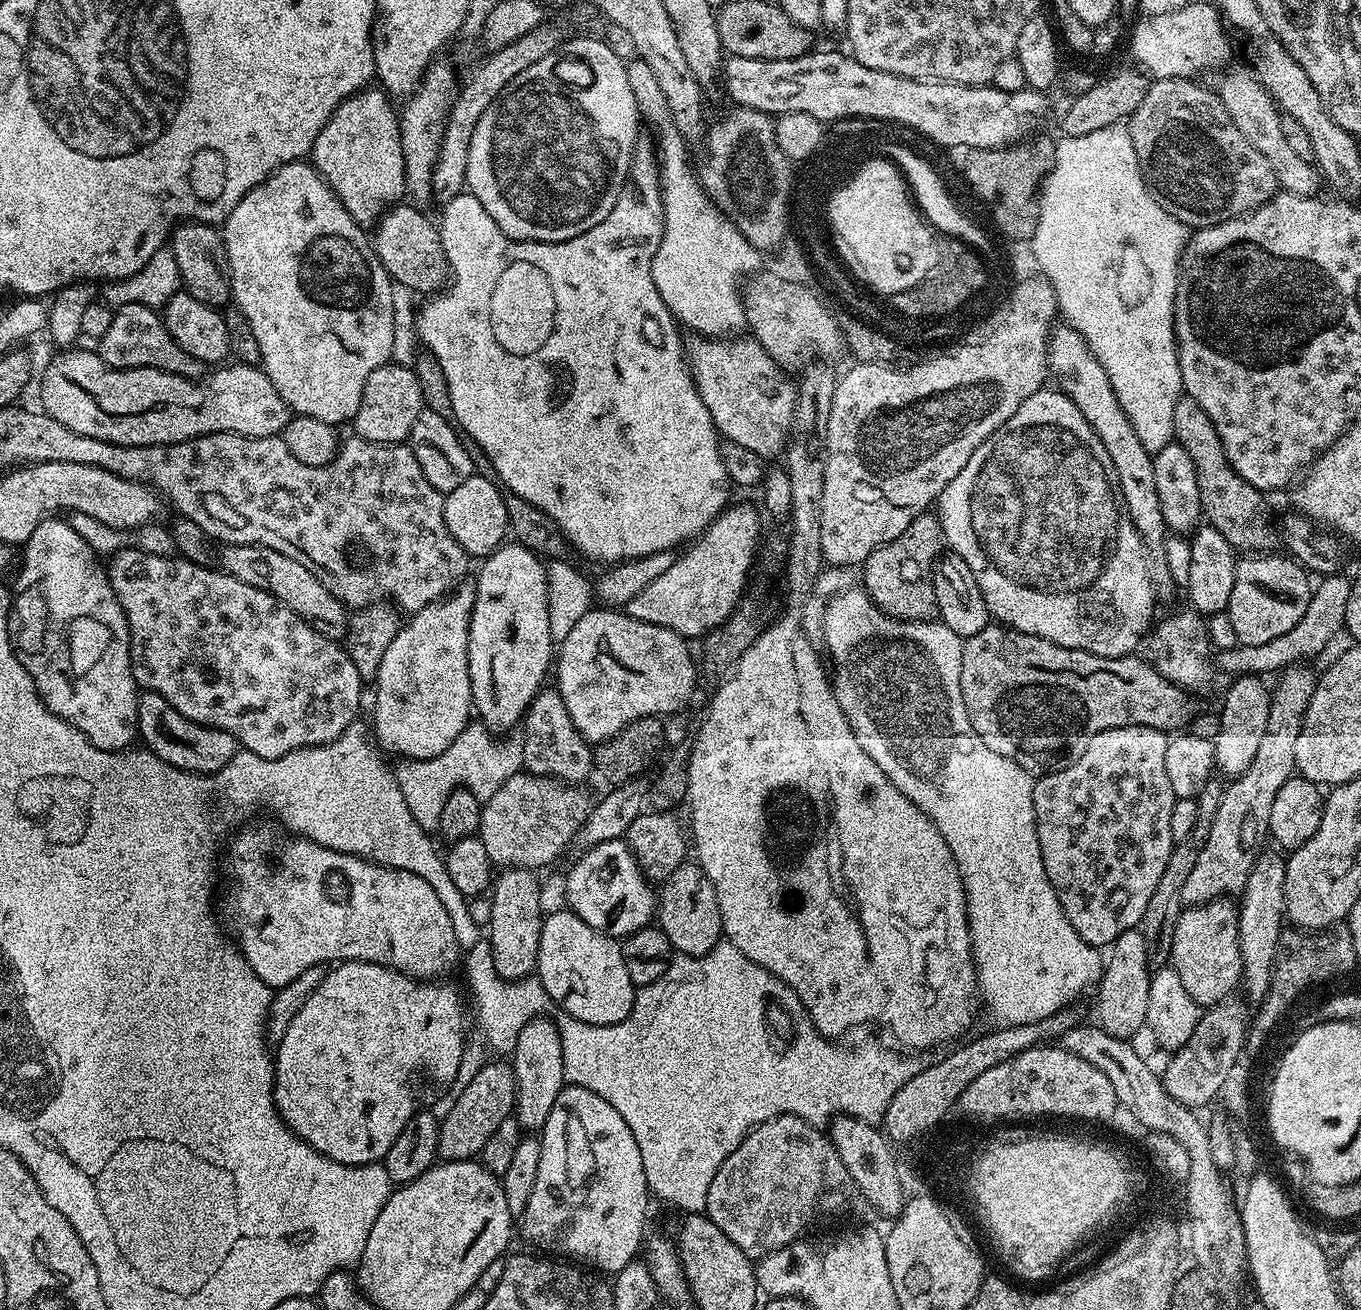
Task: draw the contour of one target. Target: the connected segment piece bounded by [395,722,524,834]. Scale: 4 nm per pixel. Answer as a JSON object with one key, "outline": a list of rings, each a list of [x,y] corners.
{"outline":[[[470,722],[438,754],[429,760],[405,759],[401,768],[395,769],[396,780],[402,790],[402,798],[406,798],[406,806],[410,814],[414,814],[414,822],[422,826],[424,831],[432,834],[440,827],[442,808],[446,806],[446,800],[455,788],[464,787],[470,790],[481,802],[494,798],[503,784],[517,772],[521,771],[524,759],[524,745],[516,744],[495,744],[493,733],[484,727],[483,723]]]}

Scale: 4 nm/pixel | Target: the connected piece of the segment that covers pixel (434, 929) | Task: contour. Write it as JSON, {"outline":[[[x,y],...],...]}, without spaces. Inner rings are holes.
{"outline":[[[275,819],[264,820],[261,824],[252,824],[244,832],[244,844],[240,844],[233,850],[232,856],[232,868],[236,871],[236,889],[228,896],[228,904],[232,908],[236,908],[236,940],[234,939],[235,947],[238,949],[241,956],[246,958],[246,962],[254,970],[254,974],[258,974],[258,978],[262,978],[262,982],[269,984],[273,990],[280,989],[286,986],[288,983],[293,982],[294,978],[298,978],[304,970],[310,968],[310,966],[318,966],[323,964],[325,966],[331,965],[333,962],[343,962],[346,960],[365,960],[371,964],[380,964],[383,968],[395,968],[397,972],[403,972],[404,975],[412,977],[414,980],[423,980],[425,982],[436,982],[444,976],[452,967],[459,965],[462,960],[462,950],[458,946],[458,942],[454,938],[454,926],[450,922],[450,914],[446,914],[446,906],[442,902],[442,898],[438,898],[438,894],[434,894],[434,886],[430,886],[430,882],[422,882],[422,878],[418,878],[418,874],[413,872],[407,872],[401,868],[389,868],[380,862],[373,862],[371,859],[363,856],[351,856],[349,852],[339,852],[338,850],[330,850],[326,846],[321,844],[315,844],[313,840],[308,840],[305,836],[297,836],[290,834],[288,829],[281,826]]]}

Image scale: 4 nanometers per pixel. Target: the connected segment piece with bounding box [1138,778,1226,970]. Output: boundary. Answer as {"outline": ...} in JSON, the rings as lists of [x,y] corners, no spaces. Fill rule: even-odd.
{"outline":[[[1213,778],[1206,782],[1206,786],[1200,791],[1199,796],[1195,797],[1198,818],[1194,822],[1194,830],[1190,834],[1190,838],[1173,843],[1170,862],[1166,862],[1166,870],[1162,870],[1162,879],[1158,881],[1158,886],[1154,886],[1154,894],[1150,894],[1150,902],[1146,902],[1146,914],[1142,914],[1138,927],[1142,938],[1146,938],[1149,969],[1165,967],[1171,961],[1174,930],[1178,926],[1178,918],[1184,904],[1182,885],[1186,883],[1186,877],[1189,876],[1190,870],[1194,870],[1194,866],[1198,862],[1198,854],[1202,854],[1204,839],[1210,834],[1210,826],[1214,822],[1214,814],[1218,814],[1218,806],[1224,797],[1225,787],[1223,779]]]}

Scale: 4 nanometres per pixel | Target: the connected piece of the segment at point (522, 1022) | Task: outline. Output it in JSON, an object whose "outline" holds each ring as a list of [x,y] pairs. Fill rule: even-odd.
{"outline":[[[487,939],[481,940],[474,947],[467,949],[462,960],[462,969],[468,975],[468,984],[472,987],[472,996],[476,999],[476,1024],[480,1027],[480,1036],[496,1051],[496,1054],[510,1054],[516,1048],[516,1039],[531,1020],[537,1019],[553,1003],[546,994],[538,978],[506,981],[497,976],[494,970],[492,947]]]}

